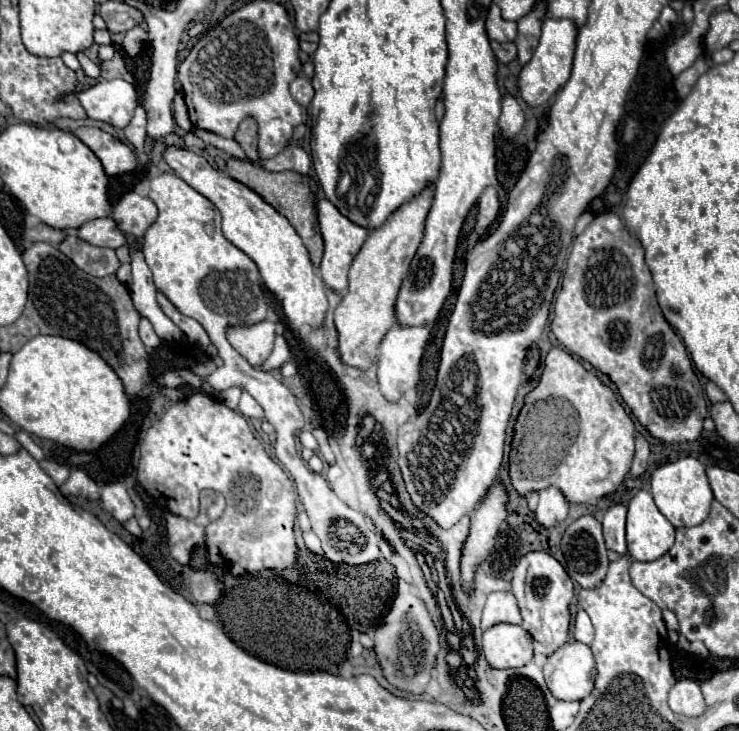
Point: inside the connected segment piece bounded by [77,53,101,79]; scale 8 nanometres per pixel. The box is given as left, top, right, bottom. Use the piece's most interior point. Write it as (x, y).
(89, 67)

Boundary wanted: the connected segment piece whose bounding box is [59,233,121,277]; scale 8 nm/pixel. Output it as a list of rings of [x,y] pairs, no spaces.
[[[69,233],[67,239],[59,245],[59,249],[85,273],[93,277],[107,277],[117,273],[121,267],[121,261],[117,259],[113,249],[105,247],[95,247],[77,237],[75,233]]]

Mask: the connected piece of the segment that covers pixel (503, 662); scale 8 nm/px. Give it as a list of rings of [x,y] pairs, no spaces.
[[[499,623],[483,631],[483,653],[491,667],[521,667],[533,657],[533,639],[521,625]]]

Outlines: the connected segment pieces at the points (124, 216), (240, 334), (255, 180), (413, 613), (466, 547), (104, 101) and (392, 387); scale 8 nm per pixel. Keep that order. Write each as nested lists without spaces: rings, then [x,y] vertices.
[[[129,191],[121,197],[121,201],[113,207],[113,219],[119,229],[127,235],[145,235],[145,231],[155,223],[157,205],[135,191]]]
[[[261,321],[251,327],[231,327],[227,331],[231,345],[253,365],[261,367],[273,351],[275,343],[275,323]]]
[[[229,157],[227,159],[227,173],[245,183],[247,187],[251,187],[255,193],[259,193],[267,203],[271,203],[281,215],[285,215],[289,219],[289,223],[295,227],[295,231],[301,235],[311,261],[315,267],[319,267],[321,257],[323,257],[323,237],[319,233],[319,221],[317,221],[317,199],[309,197],[311,195],[311,187],[309,187],[309,177],[295,173],[295,171],[281,171],[281,173],[271,173],[247,159],[237,159],[237,157]]]
[[[397,579],[397,591],[391,599],[389,611],[375,627],[375,657],[383,669],[383,677],[397,689],[421,695],[435,673],[435,661],[439,653],[439,631],[429,615],[423,599],[411,593],[409,583]]]
[[[495,481],[495,485],[487,491],[487,495],[481,499],[479,507],[473,511],[471,515],[471,529],[467,535],[467,541],[463,543],[463,557],[461,557],[461,589],[465,593],[473,593],[473,577],[475,577],[475,569],[493,553],[495,547],[495,539],[499,535],[499,525],[507,519],[509,511],[507,511],[507,503],[509,503],[509,493],[503,481]]]
[[[125,79],[99,81],[91,89],[77,93],[87,115],[123,129],[139,103],[137,91]]]
[[[393,325],[379,345],[379,363],[377,363],[377,379],[379,389],[387,401],[399,401],[407,389],[413,389],[419,381],[421,357],[425,351],[425,343],[429,339],[427,327],[399,327]]]

